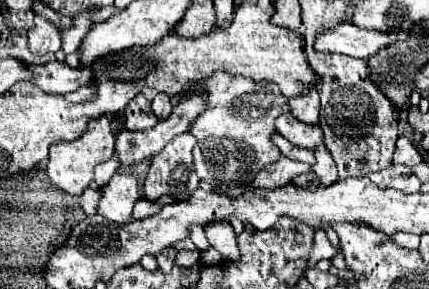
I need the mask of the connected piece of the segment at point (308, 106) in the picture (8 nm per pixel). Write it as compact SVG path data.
M313 88L309 94L305 94L301 98L291 98L289 108L291 108L291 114L299 122L317 126L319 124L319 92L317 92L317 88Z

